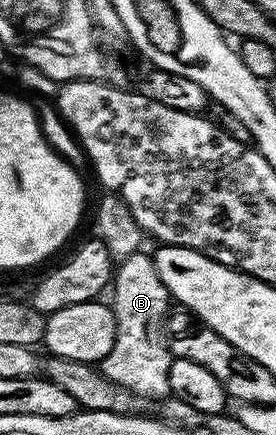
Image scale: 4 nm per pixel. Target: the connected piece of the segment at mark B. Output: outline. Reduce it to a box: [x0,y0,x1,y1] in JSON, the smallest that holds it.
[101,253,172,401]

